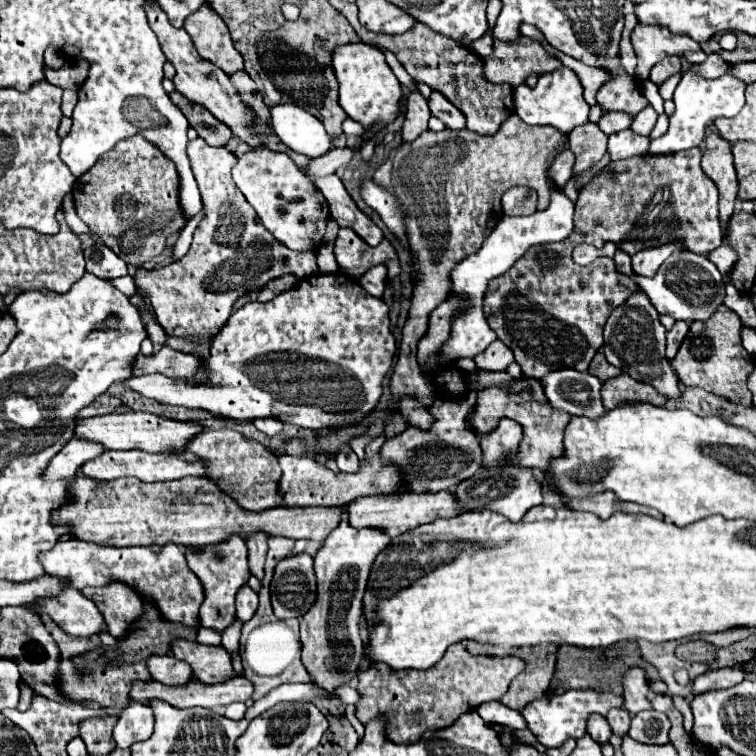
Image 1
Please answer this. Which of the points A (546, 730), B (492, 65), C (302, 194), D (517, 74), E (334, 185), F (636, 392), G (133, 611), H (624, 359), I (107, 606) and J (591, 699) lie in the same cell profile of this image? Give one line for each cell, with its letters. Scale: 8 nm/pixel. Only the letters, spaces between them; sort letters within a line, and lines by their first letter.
A J
B D
C
E
F
G I
H

